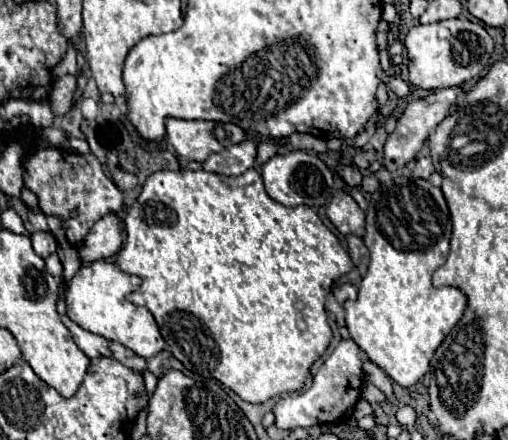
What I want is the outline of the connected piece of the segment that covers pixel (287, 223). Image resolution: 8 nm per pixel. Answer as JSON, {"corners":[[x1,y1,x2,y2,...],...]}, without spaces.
{"corners":[[255,168,247,169,243,175,231,177,225,181,219,175,207,173,203,169,201,171,179,169,179,171,159,171,159,173,149,175,147,181,143,183,141,195,137,197,133,207,127,211,127,217,123,219,123,223,125,223,125,241,123,241,121,251,117,253,117,265,121,267,121,271,129,275,137,275,143,281,143,285,135,293,131,293,127,299,135,305,147,307,153,313,159,325,159,331,175,359,179,359,191,373,217,379,219,383,223,383,225,387,235,391,243,401,249,401,249,403,265,403,275,395,293,393,305,385,311,365,323,355,323,347,327,351,329,341,333,337,331,327,327,325,325,289,337,277,349,273,353,267,351,257,347,255,339,239,323,225,323,221,307,205,285,207,273,201,265,193,262,177]]}

